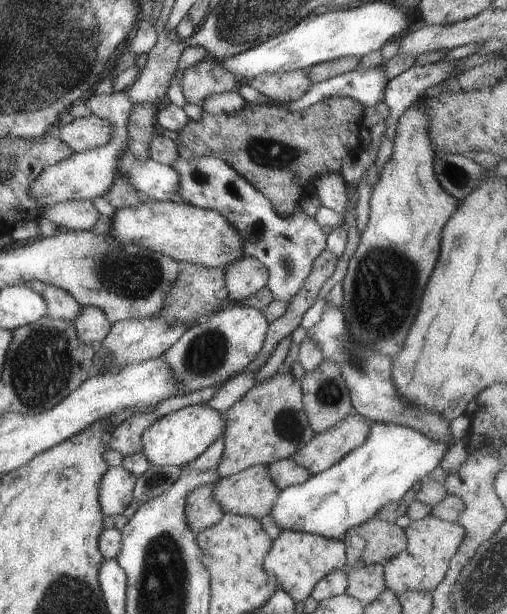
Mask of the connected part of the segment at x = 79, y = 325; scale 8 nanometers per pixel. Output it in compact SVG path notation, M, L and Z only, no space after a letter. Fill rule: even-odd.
M96 306L82 307L73 321L79 340L94 346L110 333L112 327L106 314Z

